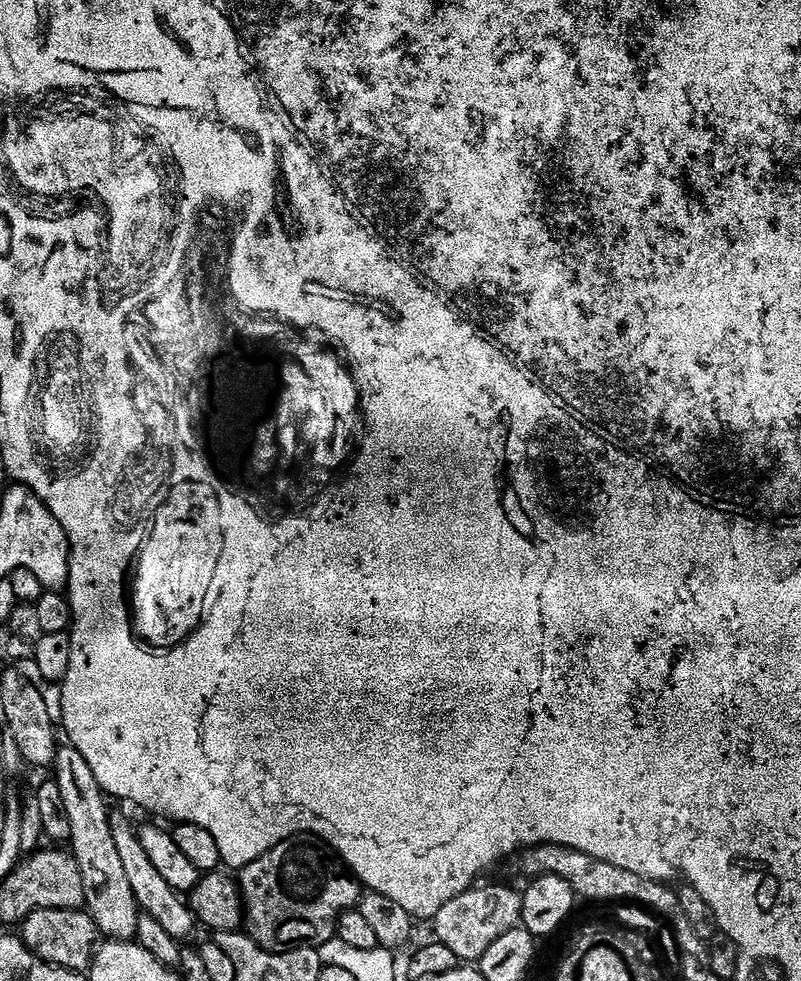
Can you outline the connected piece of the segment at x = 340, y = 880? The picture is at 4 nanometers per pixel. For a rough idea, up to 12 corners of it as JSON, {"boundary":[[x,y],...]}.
{"boundary":[[320,837],[239,869],[267,952],[330,942],[360,881]]}

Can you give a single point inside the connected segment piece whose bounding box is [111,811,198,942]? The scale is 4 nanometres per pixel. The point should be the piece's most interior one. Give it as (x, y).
(156, 898)

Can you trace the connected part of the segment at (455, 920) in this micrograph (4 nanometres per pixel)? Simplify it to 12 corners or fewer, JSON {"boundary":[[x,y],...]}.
{"boundary":[[473,886],[438,910],[435,939],[462,962],[520,924],[522,895]]}

